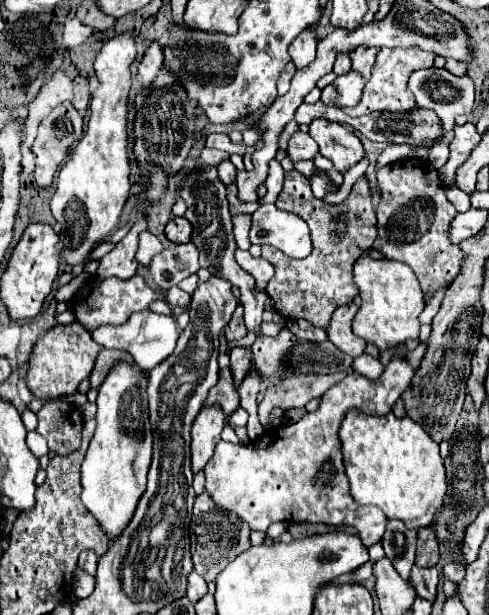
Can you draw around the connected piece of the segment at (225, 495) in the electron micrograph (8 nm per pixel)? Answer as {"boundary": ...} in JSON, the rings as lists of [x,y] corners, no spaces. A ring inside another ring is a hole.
{"boundary":[[[401,352],[389,362],[379,380],[349,372],[335,388],[325,392],[319,408],[305,414],[299,422],[273,426],[247,446],[235,446],[221,440],[203,470],[207,476],[207,492],[219,508],[235,512],[251,530],[267,532],[271,522],[351,524],[359,530],[359,538],[365,546],[379,542],[387,518],[379,508],[361,506],[351,498],[339,444],[339,424],[351,408],[375,416],[389,414],[413,376],[415,370],[405,362],[405,352]]]}

